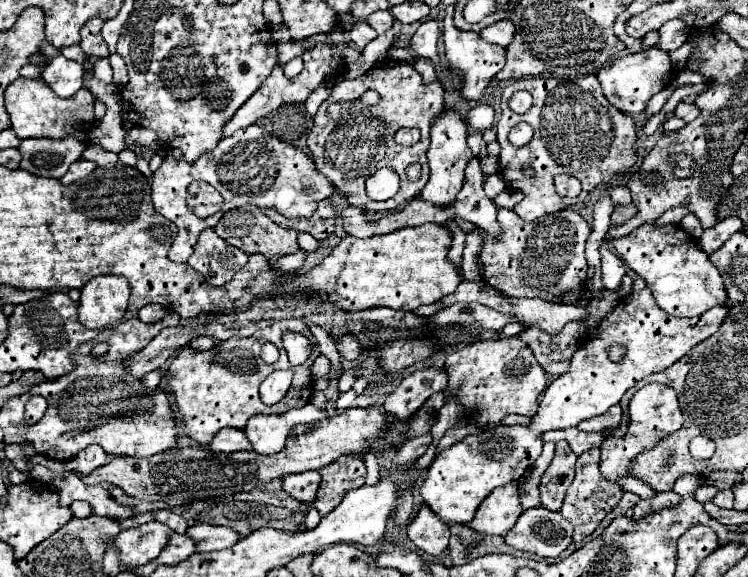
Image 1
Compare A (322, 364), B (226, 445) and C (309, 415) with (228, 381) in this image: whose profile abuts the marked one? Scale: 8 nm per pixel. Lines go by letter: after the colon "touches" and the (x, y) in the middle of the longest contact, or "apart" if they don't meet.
A: touches (311, 366)
B: touches (220, 429)
C: touches (274, 413)

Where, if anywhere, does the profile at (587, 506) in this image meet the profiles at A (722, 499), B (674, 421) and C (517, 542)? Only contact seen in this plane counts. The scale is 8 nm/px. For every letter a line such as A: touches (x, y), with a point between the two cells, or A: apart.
A: apart
B: touches (599, 468)
C: touches (569, 523)

